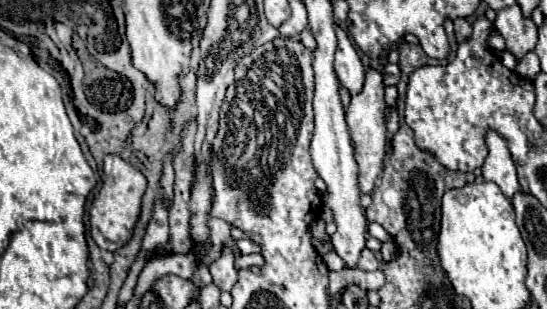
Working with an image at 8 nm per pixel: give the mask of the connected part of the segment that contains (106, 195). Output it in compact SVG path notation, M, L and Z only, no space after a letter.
M116 154L104 158L102 188L96 194L90 208L90 236L102 250L114 252L130 240L134 224L140 214L140 200L144 196L144 190L146 190L146 178L140 170L136 170Z

